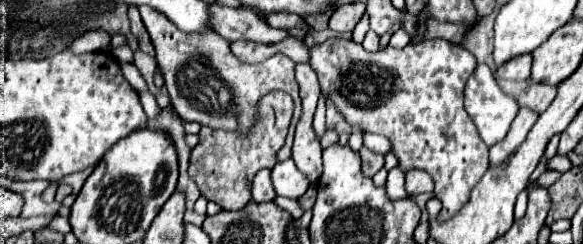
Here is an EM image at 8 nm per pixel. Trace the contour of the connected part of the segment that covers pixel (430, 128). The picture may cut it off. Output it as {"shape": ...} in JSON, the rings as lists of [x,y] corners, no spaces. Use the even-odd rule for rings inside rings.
{"shape":[[[330,39],[310,49],[310,67],[318,75],[322,95],[334,101],[346,121],[390,139],[392,153],[400,159],[402,171],[422,169],[432,175],[436,183],[434,195],[442,201],[440,221],[450,219],[458,207],[468,201],[470,189],[488,169],[488,147],[482,143],[472,119],[466,119],[468,113],[464,109],[464,87],[476,67],[476,59],[468,49],[446,43],[444,39],[430,39],[424,43],[410,43],[404,49],[384,47],[378,53],[368,53],[350,39]]]}

